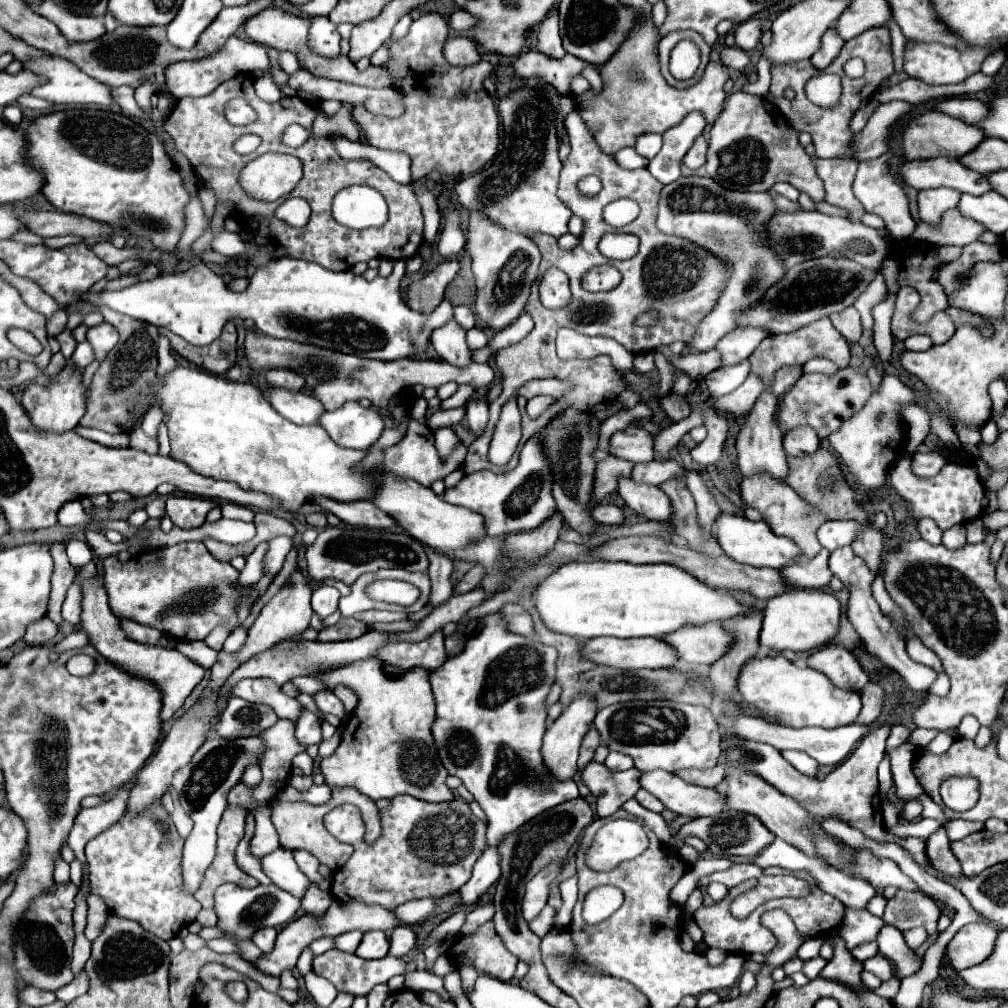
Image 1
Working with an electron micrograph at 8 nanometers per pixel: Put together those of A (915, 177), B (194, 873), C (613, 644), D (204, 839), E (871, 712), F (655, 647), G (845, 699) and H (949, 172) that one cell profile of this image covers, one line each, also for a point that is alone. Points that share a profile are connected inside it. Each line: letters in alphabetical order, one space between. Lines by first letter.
A H
B D
C F
E
G

